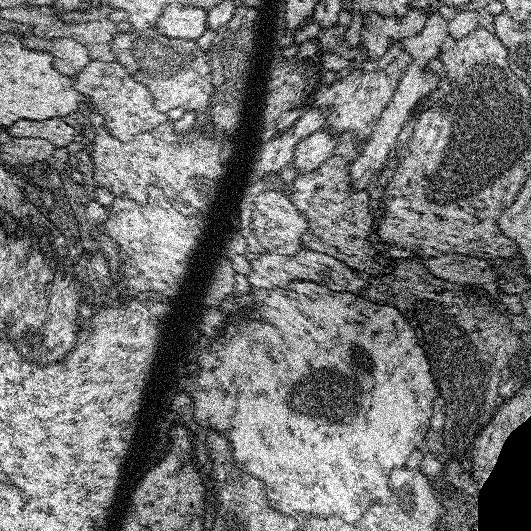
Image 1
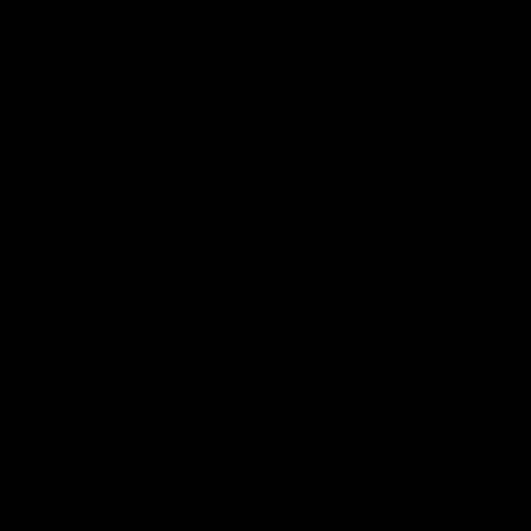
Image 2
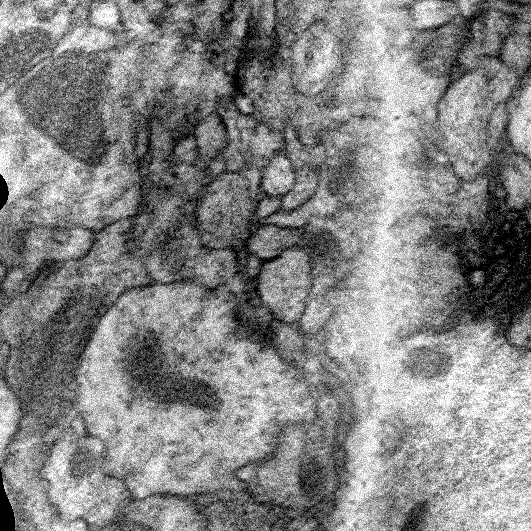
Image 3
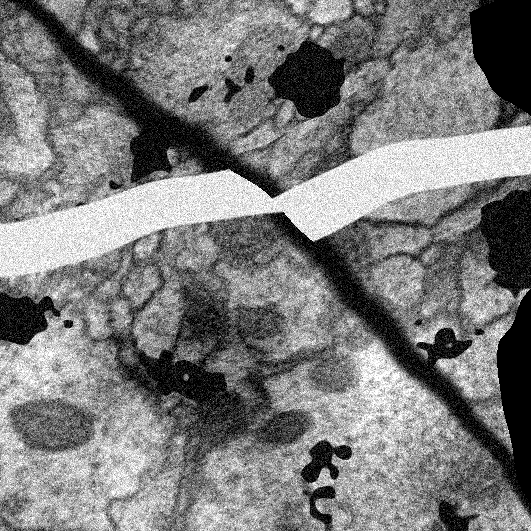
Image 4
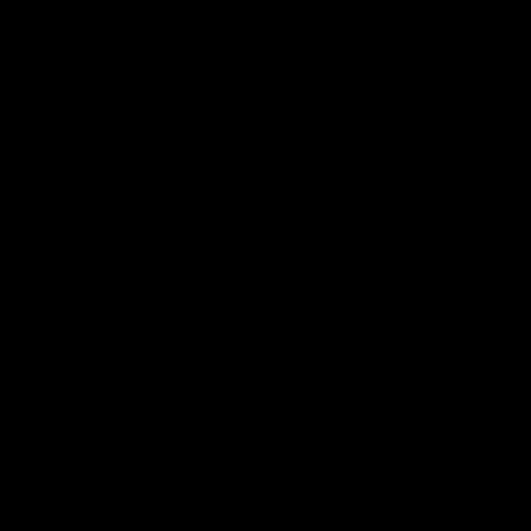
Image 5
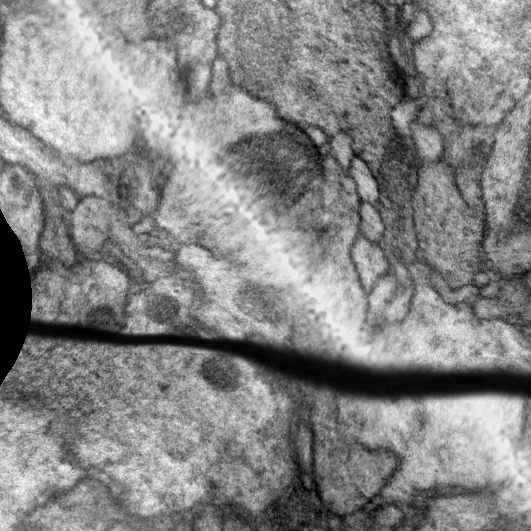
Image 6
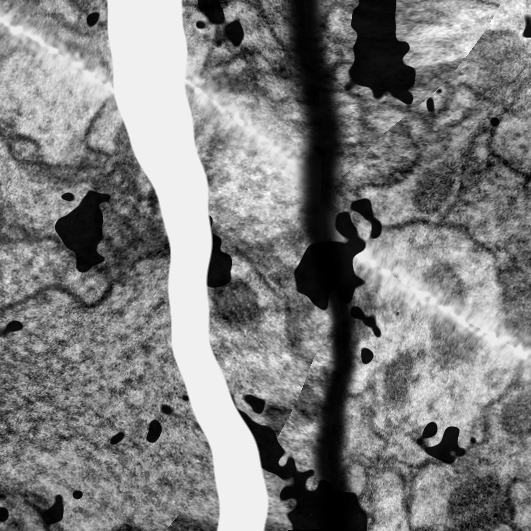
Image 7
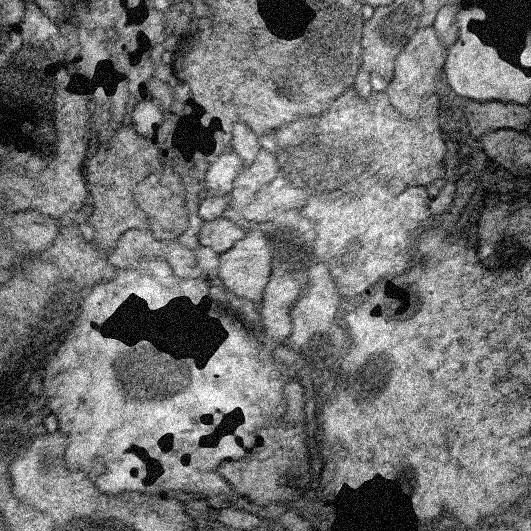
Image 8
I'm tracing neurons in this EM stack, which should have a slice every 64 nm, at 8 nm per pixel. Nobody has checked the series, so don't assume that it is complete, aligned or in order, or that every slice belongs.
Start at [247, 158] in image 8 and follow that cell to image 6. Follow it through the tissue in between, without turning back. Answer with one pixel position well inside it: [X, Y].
[340, 145]

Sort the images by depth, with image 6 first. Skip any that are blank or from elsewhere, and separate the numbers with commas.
6, 4, 8, 1, 3, 7

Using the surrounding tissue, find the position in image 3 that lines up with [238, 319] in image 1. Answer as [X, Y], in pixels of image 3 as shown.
[260, 333]

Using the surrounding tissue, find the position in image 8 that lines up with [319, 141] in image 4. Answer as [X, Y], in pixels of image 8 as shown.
[428, 83]

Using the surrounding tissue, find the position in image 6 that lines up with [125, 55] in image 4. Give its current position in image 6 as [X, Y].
[388, 30]

